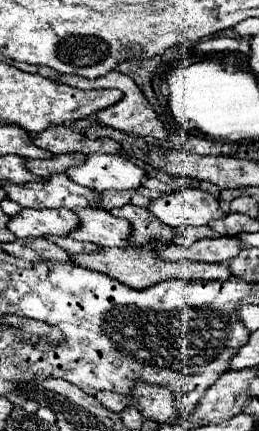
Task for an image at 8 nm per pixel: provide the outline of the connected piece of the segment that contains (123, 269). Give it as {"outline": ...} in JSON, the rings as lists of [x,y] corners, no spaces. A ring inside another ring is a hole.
{"outline":[[[103,248],[101,252],[93,252],[93,254],[77,254],[73,256],[73,260],[77,264],[83,264],[83,268],[89,270],[99,270],[101,274],[107,274],[111,278],[115,278],[117,282],[135,288],[135,290],[143,290],[149,288],[153,284],[159,284],[163,280],[219,280],[225,282],[231,278],[231,270],[229,264],[205,264],[205,262],[191,262],[191,260],[183,260],[183,262],[169,262],[169,260],[161,260],[151,248]]]}

